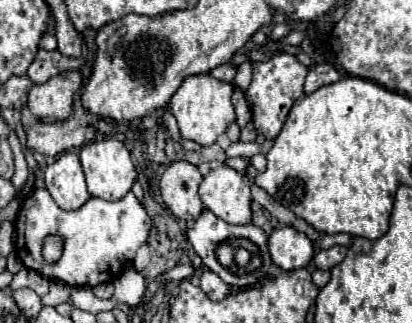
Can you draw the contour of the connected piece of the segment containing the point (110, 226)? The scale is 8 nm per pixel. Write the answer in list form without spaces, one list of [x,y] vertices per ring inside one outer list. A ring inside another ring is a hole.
[[[34,189],[24,199],[16,219],[16,253],[28,269],[32,267],[44,277],[60,279],[66,285],[96,287],[114,281],[122,273],[122,265],[132,263],[136,249],[148,239],[150,227],[152,221],[132,191],[118,201],[92,197],[80,209],[64,211],[54,203],[48,189]],[[48,235],[62,237],[68,247],[62,249],[62,257],[52,265],[42,257],[42,245]]]

